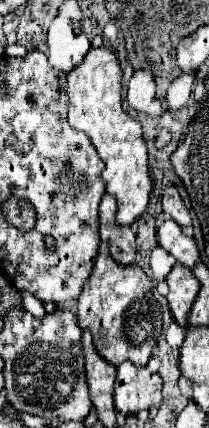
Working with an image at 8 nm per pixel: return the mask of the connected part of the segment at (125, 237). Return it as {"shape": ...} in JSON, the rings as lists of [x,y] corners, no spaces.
{"shape":[[[105,194],[99,208],[99,222],[101,222],[101,240],[109,242],[111,256],[119,264],[133,264],[135,262],[135,232],[131,226],[119,226],[115,222],[115,208],[117,200],[111,194]]]}

